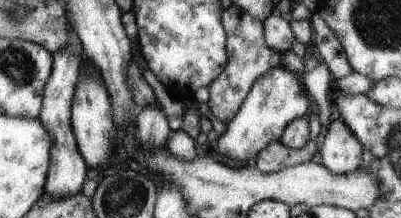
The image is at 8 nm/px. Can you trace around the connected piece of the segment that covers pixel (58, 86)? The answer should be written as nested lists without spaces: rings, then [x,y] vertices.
[[[69,22],[66,24],[66,34],[66,45],[52,54],[52,68],[43,90],[42,108],[38,117],[44,128],[51,133],[53,142],[50,149],[50,164],[42,186],[43,199],[61,199],[81,192],[82,184],[87,177],[87,164],[77,151],[70,128],[70,109],[78,72],[82,66],[82,45]]]

